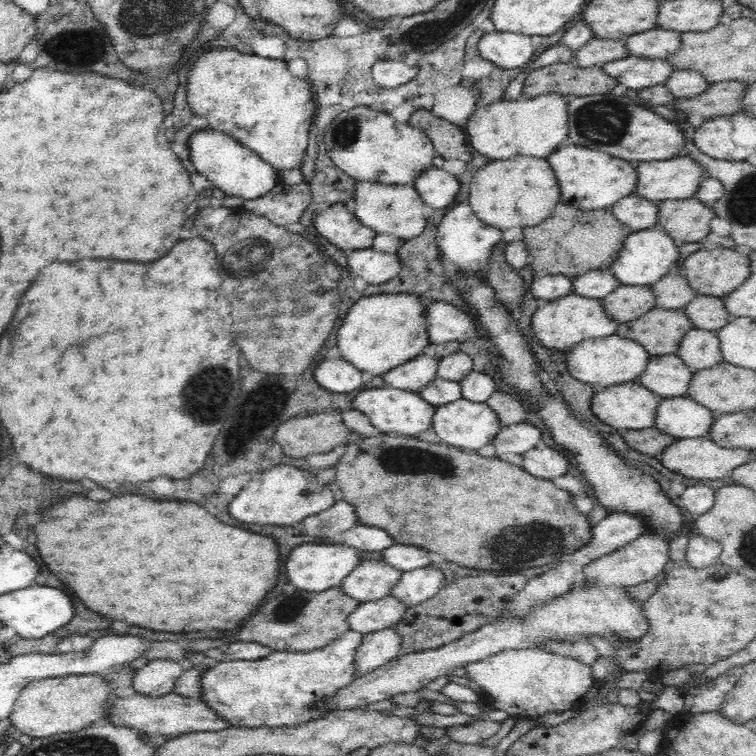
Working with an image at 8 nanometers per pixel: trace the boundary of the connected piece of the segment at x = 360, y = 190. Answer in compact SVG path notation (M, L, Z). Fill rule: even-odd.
M356 181L353 190L354 216L378 234L392 234L404 240L418 236L426 226L428 212L413 183L384 184Z

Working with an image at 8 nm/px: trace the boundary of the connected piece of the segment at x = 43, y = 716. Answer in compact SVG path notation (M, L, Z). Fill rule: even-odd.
M74 674L31 680L16 697L9 723L13 733L28 735L34 739L74 732L90 724L104 724L107 718L103 713L103 704L111 698L109 691L102 674Z

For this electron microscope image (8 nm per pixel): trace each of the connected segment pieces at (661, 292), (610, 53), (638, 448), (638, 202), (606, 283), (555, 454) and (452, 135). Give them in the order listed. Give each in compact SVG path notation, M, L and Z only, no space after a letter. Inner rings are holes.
M673 271L665 274L660 280L648 286L656 298L656 307L664 310L676 310L685 307L696 292L688 287L682 272Z
M592 37L584 46L574 51L573 63L582 68L600 67L607 62L629 56L622 39L602 40Z
M655 427L640 429L622 429L620 436L627 442L630 452L658 456L670 444L676 441L671 435L658 431Z
M638 195L625 196L608 208L620 222L634 231L654 228L657 221L656 202Z
M609 268L608 270L590 270L590 272L577 274L570 279L573 293L600 300L621 285Z
M536 446L528 449L520 455L520 467L528 474L543 479L553 479L562 476L568 470L570 459L558 448L552 449L546 446Z
M426 109L413 111L407 124L425 132L433 142L437 155L444 159L463 160L466 163L470 160L470 144L460 125L434 116L431 110Z

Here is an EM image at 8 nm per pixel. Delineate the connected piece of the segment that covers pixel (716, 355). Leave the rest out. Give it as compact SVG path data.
M693 328L679 340L678 356L690 372L712 368L724 361L720 353L720 344L716 332Z

